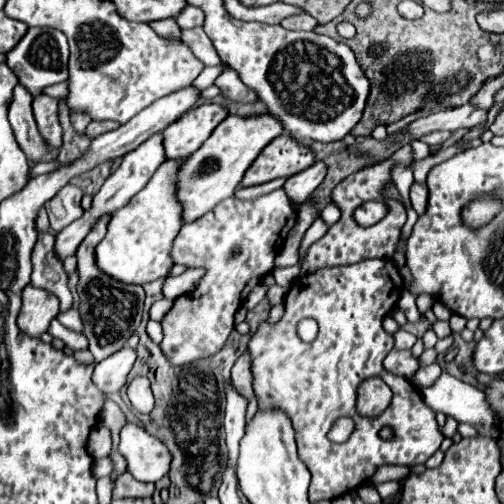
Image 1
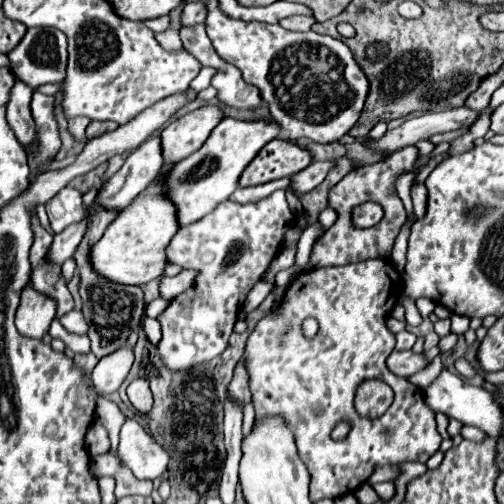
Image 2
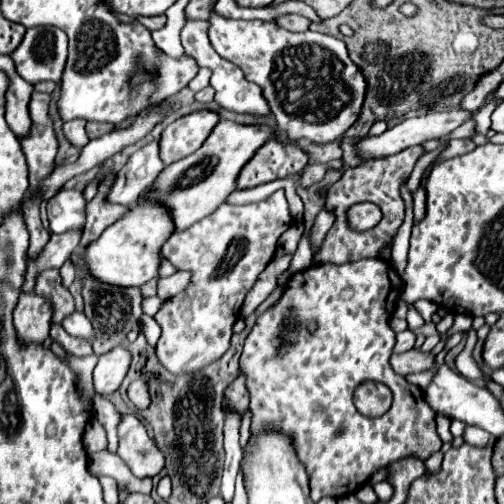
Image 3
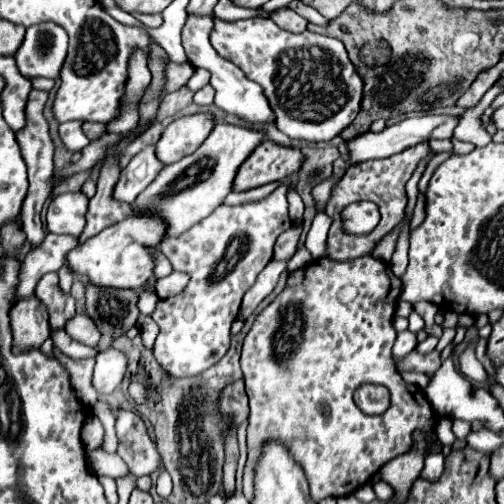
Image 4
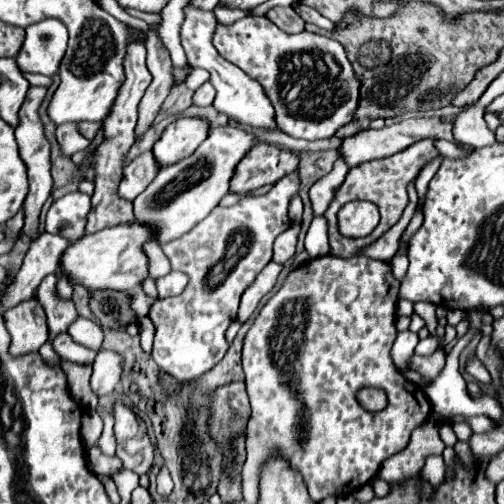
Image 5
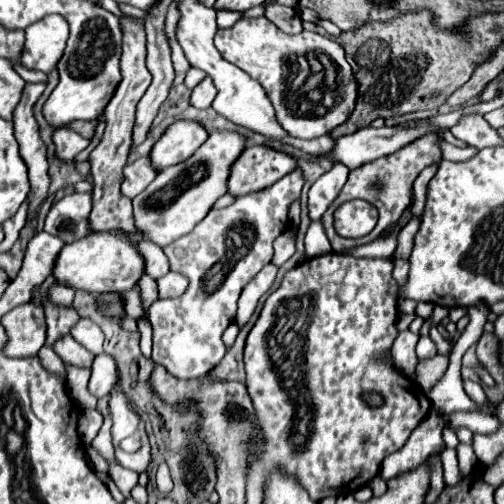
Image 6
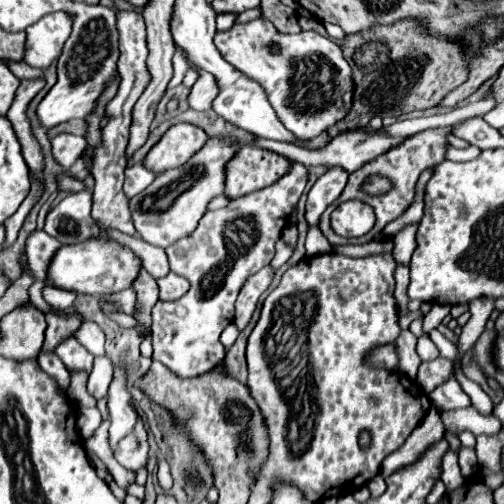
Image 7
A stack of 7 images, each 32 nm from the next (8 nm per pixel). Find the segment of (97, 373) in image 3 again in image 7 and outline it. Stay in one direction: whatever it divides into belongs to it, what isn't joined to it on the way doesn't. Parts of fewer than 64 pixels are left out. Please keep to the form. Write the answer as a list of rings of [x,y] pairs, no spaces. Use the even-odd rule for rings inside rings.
[[[106,356],[96,358],[94,368],[90,372],[90,378],[88,378],[88,386],[86,386],[88,394],[94,396],[96,400],[104,398],[110,382],[112,382],[112,362]]]

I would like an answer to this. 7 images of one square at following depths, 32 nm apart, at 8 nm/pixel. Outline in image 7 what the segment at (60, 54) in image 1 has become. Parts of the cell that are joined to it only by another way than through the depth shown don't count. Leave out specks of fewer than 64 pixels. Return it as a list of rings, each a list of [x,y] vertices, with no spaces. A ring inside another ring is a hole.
[[[60,10],[28,26],[24,62],[40,70],[48,68],[62,52],[62,46],[72,32],[72,20],[74,16],[70,12]]]

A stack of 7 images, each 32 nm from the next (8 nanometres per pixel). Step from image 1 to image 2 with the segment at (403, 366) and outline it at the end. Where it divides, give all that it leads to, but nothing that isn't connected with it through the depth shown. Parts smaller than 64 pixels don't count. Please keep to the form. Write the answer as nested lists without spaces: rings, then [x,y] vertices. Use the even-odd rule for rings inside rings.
[[[394,350],[394,352],[388,356],[386,364],[388,364],[388,368],[390,368],[394,374],[408,378],[408,376],[420,372],[422,368],[426,368],[426,366],[430,364],[430,360],[426,360],[424,354],[416,354],[416,352],[412,352],[412,350],[404,350],[404,352],[396,352],[396,350]]]

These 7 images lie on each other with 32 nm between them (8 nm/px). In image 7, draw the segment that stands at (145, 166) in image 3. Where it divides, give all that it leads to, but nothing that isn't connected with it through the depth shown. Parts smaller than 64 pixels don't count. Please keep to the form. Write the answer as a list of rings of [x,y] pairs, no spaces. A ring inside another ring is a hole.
[[[142,164],[136,166],[128,166],[126,168],[126,182],[124,182],[124,194],[128,198],[134,198],[136,194],[140,194],[144,188],[148,188],[152,184],[154,176],[152,172],[148,172]]]

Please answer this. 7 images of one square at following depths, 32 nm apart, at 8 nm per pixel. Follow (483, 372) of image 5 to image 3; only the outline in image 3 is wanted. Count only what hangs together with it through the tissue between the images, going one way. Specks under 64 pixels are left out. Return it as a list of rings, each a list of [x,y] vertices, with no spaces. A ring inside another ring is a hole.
[[[468,330],[466,336],[468,336],[468,340],[466,340],[464,350],[455,360],[455,368],[460,375],[468,380],[483,378],[481,366],[471,356],[476,344],[476,330]]]

